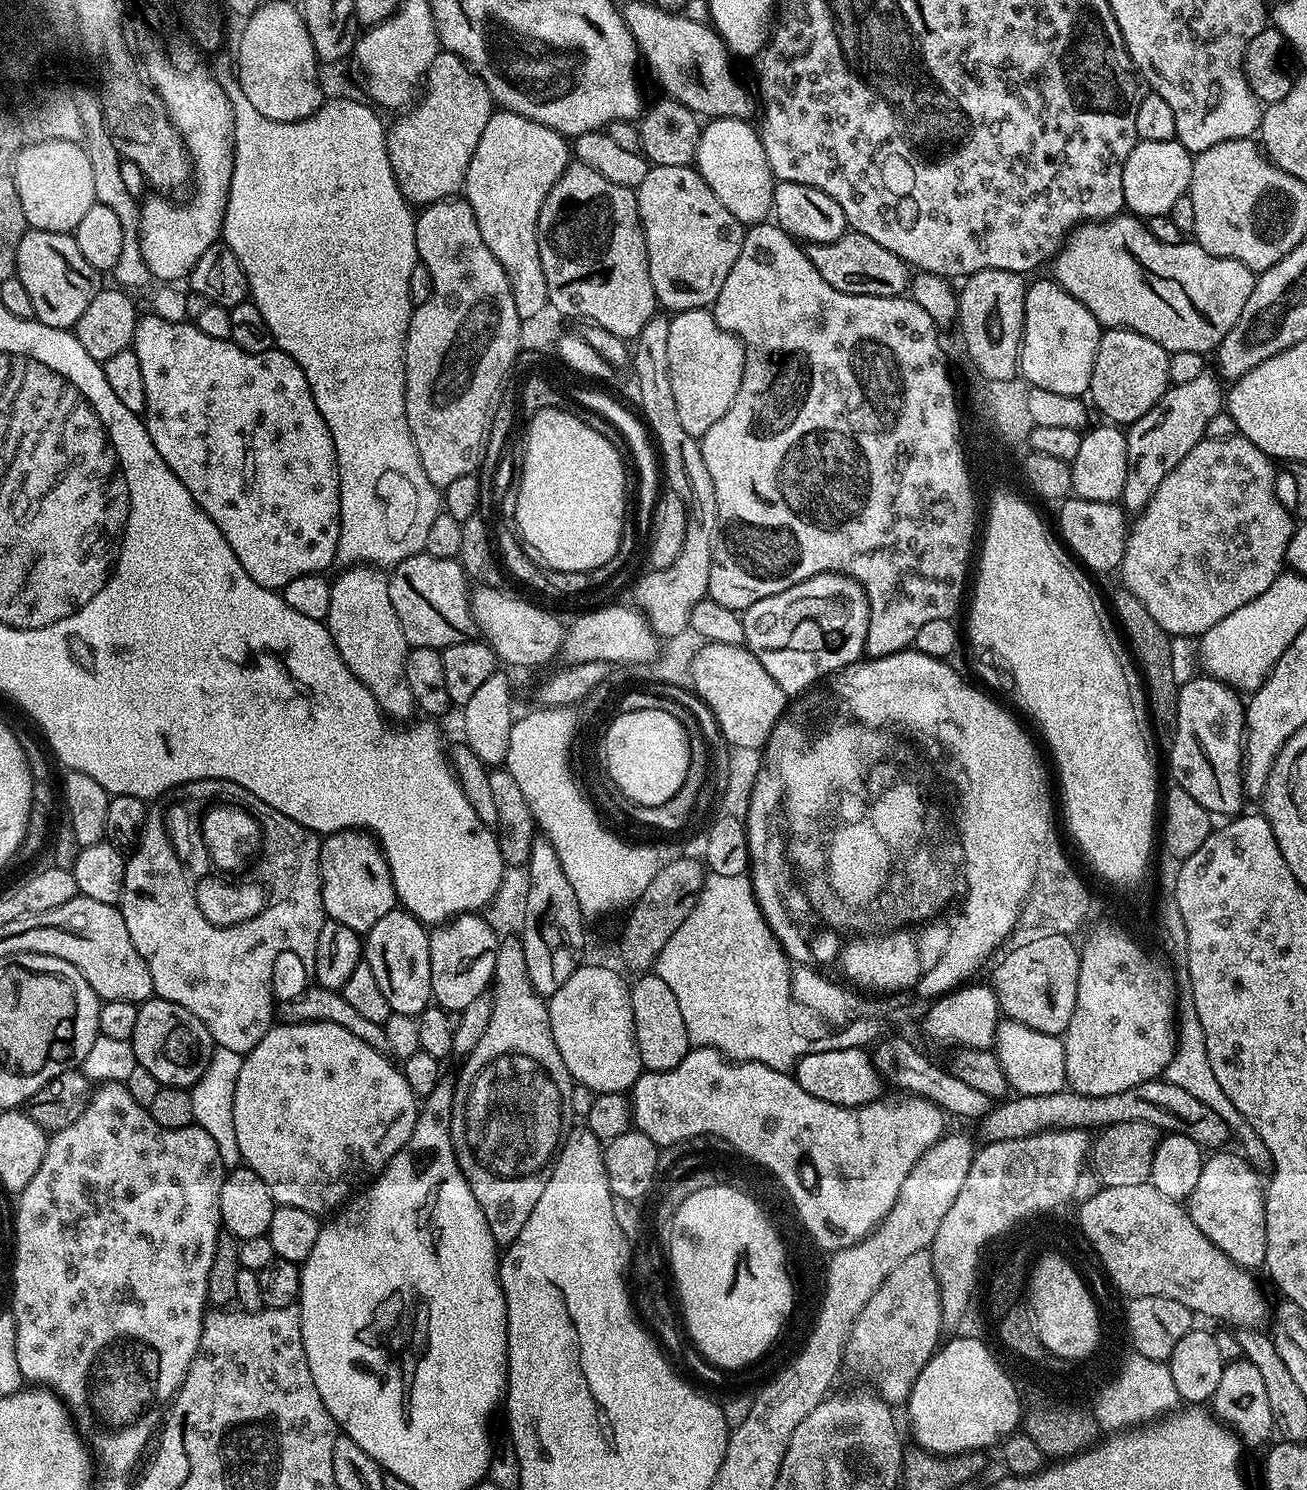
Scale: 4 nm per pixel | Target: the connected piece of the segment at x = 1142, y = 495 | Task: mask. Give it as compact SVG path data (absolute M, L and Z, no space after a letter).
M1206 374L1202 378L1194 378L1194 382L1172 384L1153 408L1127 425L1128 473L1122 504L1129 513L1140 514L1144 511L1151 503L1153 494L1162 486L1162 480L1204 439L1210 418L1225 407L1226 396L1222 388L1220 392L1221 381L1213 376Z

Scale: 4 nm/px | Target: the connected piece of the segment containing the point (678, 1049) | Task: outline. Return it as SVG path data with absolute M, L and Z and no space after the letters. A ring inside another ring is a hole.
M644 974L637 980L640 981L633 983L630 991L640 1063L647 1071L665 1072L678 1066L678 1062L682 1062L682 1058L686 1058L690 1050L686 1022L682 1018L682 1010L678 1007L678 998L674 998L670 986L666 986L660 976Z

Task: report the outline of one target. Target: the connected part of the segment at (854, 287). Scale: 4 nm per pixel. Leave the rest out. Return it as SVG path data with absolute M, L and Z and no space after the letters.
M849 230L829 244L808 244L806 251L810 262L814 262L814 270L818 270L834 290L855 296L904 296L909 291L909 265L861 232Z

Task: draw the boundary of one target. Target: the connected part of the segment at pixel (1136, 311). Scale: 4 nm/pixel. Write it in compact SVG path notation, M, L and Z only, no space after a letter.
M1121 214L1103 222L1085 223L1056 253L1054 278L1071 296L1078 298L1105 329L1129 328L1150 338L1150 342L1158 342L1158 346L1170 354L1178 350L1211 353L1220 347L1222 338L1226 338L1234 322L1238 322L1242 309L1246 307L1246 298L1250 298L1256 285L1256 276L1242 262L1218 258L1200 248L1200 260L1210 260L1214 270L1214 330L1210 324L1180 326L1172 314L1162 312L1158 296L1150 290L1154 276L1146 274L1130 260L1136 254L1132 252L1134 246L1128 248L1128 244L1152 244L1153 238L1154 234L1150 234L1147 223L1132 214Z

